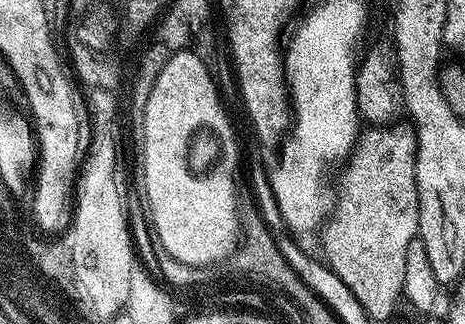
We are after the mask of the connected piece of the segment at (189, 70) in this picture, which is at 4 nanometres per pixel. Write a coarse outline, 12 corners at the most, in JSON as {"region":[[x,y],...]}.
{"region":[[170,54],[141,167],[160,250],[231,241],[237,139],[210,64]]}

